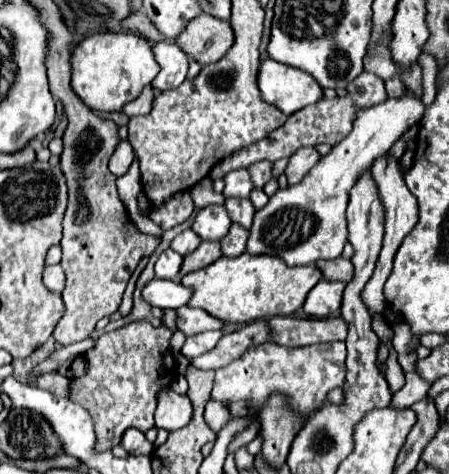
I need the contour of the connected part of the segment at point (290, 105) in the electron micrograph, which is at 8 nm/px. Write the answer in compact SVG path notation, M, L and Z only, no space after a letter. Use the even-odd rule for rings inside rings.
M274 59L262 61L258 87L264 101L272 103L286 115L322 99L322 87L314 77Z

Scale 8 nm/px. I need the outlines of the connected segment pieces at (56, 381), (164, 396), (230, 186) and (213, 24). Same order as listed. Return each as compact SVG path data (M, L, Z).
M56 371L46 373L46 375L42 375L42 377L38 379L38 387L46 389L46 391L58 395L58 397L68 397L68 393L70 393L70 383L72 383L72 381L70 381L68 377L64 377L64 375L56 373Z
M164 389L158 395L160 403L156 407L156 427L166 431L176 431L188 425L192 419L192 403L186 395L178 395L172 389Z
M248 169L230 171L224 179L226 179L226 187L224 187L226 197L248 197L250 191L254 189L254 183L250 179Z
M208 13L192 19L186 31L176 39L180 49L200 65L220 61L234 43L234 31L228 21L220 21Z

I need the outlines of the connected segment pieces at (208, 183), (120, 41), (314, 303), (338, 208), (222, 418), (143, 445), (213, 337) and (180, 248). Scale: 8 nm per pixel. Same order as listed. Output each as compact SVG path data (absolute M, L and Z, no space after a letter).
M206 177L206 179L202 179L198 185L194 185L194 187L190 189L190 195L192 195L192 199L194 199L196 209L202 209L202 207L206 207L206 205L210 205L210 203L220 203L220 205L224 205L224 201L226 201L226 197L224 197L222 193L216 193L216 191L212 189L212 179L210 179L210 177Z
M94 33L72 53L72 89L94 111L122 111L160 71L150 43L134 33Z
M318 281L318 285L308 293L304 303L304 313L310 317L330 317L340 309L342 293L346 283L336 281Z
M406 91L398 99L386 99L368 109L358 109L356 115L352 133L334 145L332 153L324 155L302 183L280 189L270 197L266 207L256 211L248 239L248 253L276 255L290 267L310 265L318 259L336 259L342 255L344 245L348 243L348 191L376 157L384 155L412 125L420 121L424 115L424 103Z
M210 399L206 403L206 423L212 425L212 429L218 433L226 423L228 423L228 409L224 405L220 405L218 401Z
M128 429L122 437L122 445L128 449L130 455L150 455L154 451L152 443L138 429Z
M204 331L204 333L198 333L194 337L188 337L186 343L184 343L184 347L182 347L182 355L188 357L188 359L204 355L210 349L216 347L216 343L220 341L220 337L222 337L222 331Z
M186 229L184 233L180 233L174 241L172 241L172 249L180 255L188 255L192 253L198 245L202 243L202 239L192 231L192 229Z

